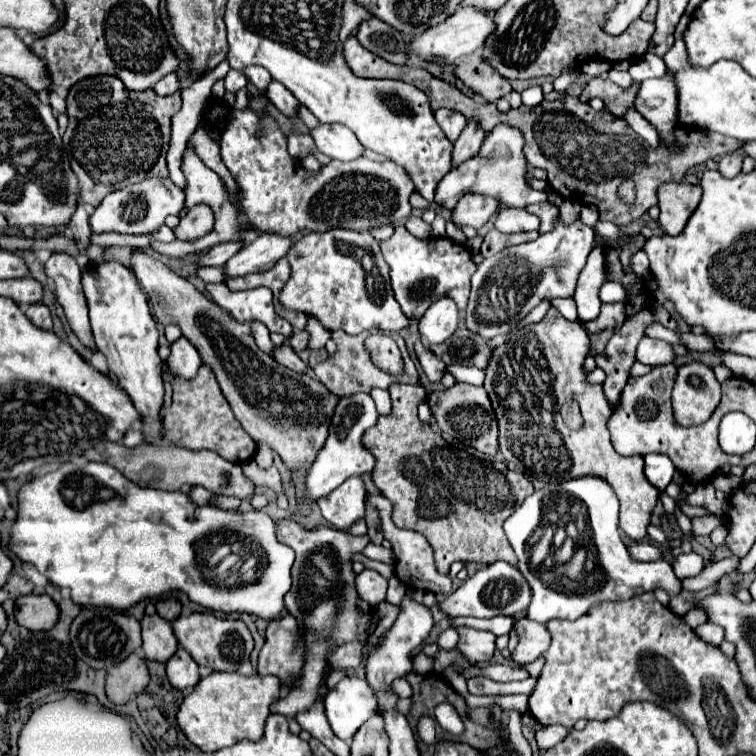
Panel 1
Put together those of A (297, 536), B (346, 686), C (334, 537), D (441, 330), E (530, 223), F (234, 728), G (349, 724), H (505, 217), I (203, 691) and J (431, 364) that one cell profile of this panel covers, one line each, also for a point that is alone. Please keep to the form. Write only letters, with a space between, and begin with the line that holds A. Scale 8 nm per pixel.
A C
B G
D
E H
F I
J

